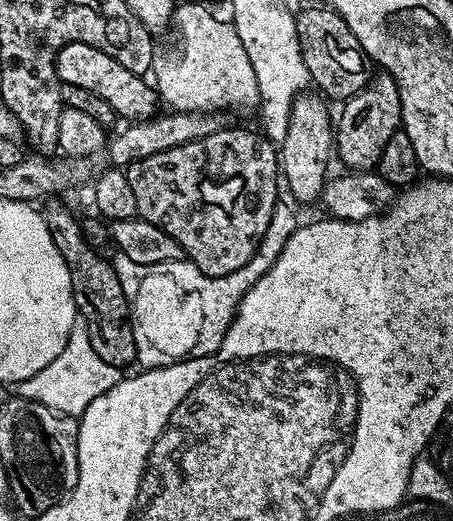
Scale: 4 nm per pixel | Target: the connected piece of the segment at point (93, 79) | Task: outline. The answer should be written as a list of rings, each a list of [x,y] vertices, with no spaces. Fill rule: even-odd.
[[[75,42],[64,46],[55,57],[55,69],[60,83],[97,94],[113,108],[120,119],[125,118],[129,122],[149,120],[156,115],[155,107],[160,107],[158,92],[148,81],[147,84],[143,81],[146,79],[138,71],[127,70],[117,59],[89,44]]]

